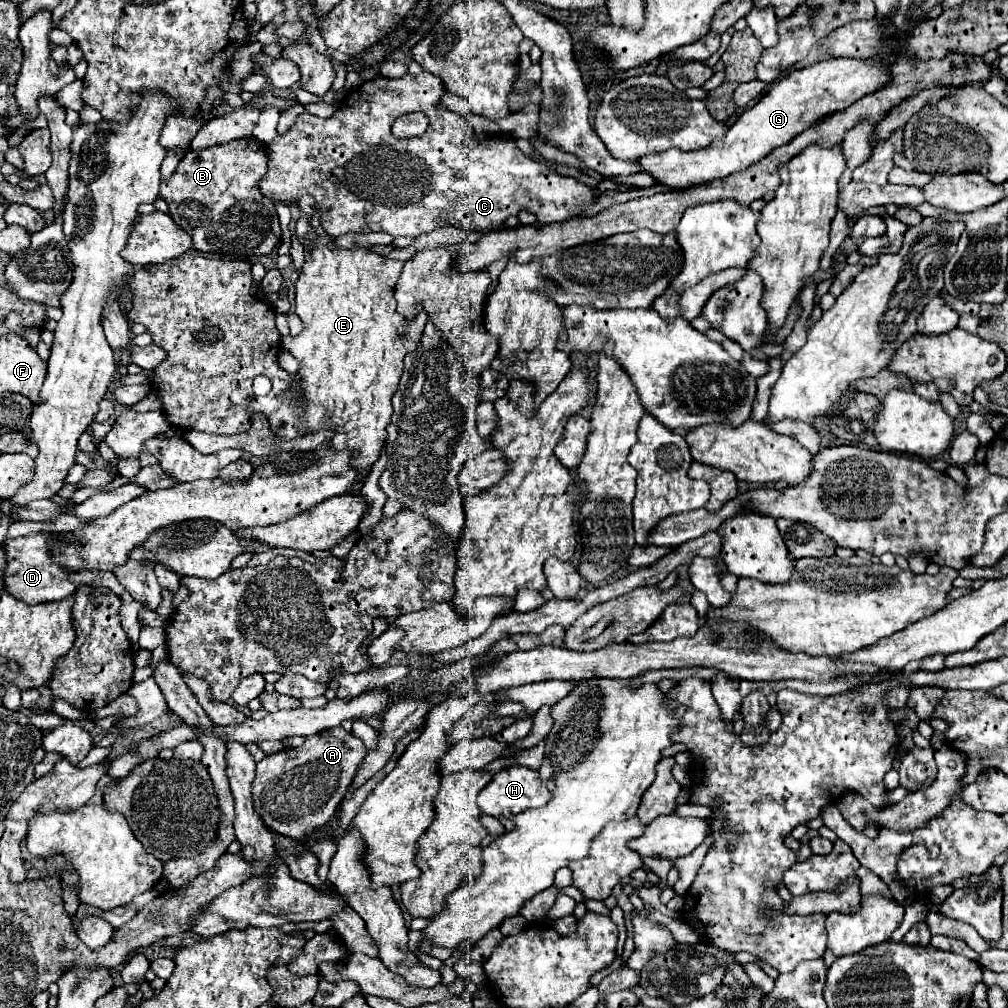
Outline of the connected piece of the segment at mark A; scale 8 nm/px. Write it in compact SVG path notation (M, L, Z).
M337 726L307 736L299 748L287 748L265 756L261 762L257 762L257 774L253 780L255 810L259 810L265 826L273 832L293 840L305 838L335 816L335 810L351 786L365 754L367 748L363 742Z

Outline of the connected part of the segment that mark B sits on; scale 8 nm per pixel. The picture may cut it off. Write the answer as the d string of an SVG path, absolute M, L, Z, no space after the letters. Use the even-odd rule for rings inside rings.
M239 138L229 144L217 144L205 150L189 150L179 162L177 170L161 182L161 198L169 204L169 216L173 222L193 238L197 252L221 254L229 260L247 260L251 256L269 254L281 242L281 226L273 202L267 202L259 194L257 182L267 170L267 148L259 140Z

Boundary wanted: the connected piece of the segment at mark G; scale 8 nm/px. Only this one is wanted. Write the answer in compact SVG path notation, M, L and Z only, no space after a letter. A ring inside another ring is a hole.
M829 58L823 62L817 62L813 66L801 68L785 76L781 82L771 84L769 92L761 96L749 110L745 110L739 120L729 128L725 140L713 142L711 146L695 152L683 152L683 150L667 150L667 152L655 152L645 154L637 160L637 164L653 176L657 184L685 190L697 184L707 184L717 178L725 178L737 170L745 170L747 166L759 162L763 156L767 156L773 148L783 146L791 142L797 134L807 130L817 120L845 110L865 94L873 94L887 82L889 70L875 66L867 60L853 60L853 58Z

